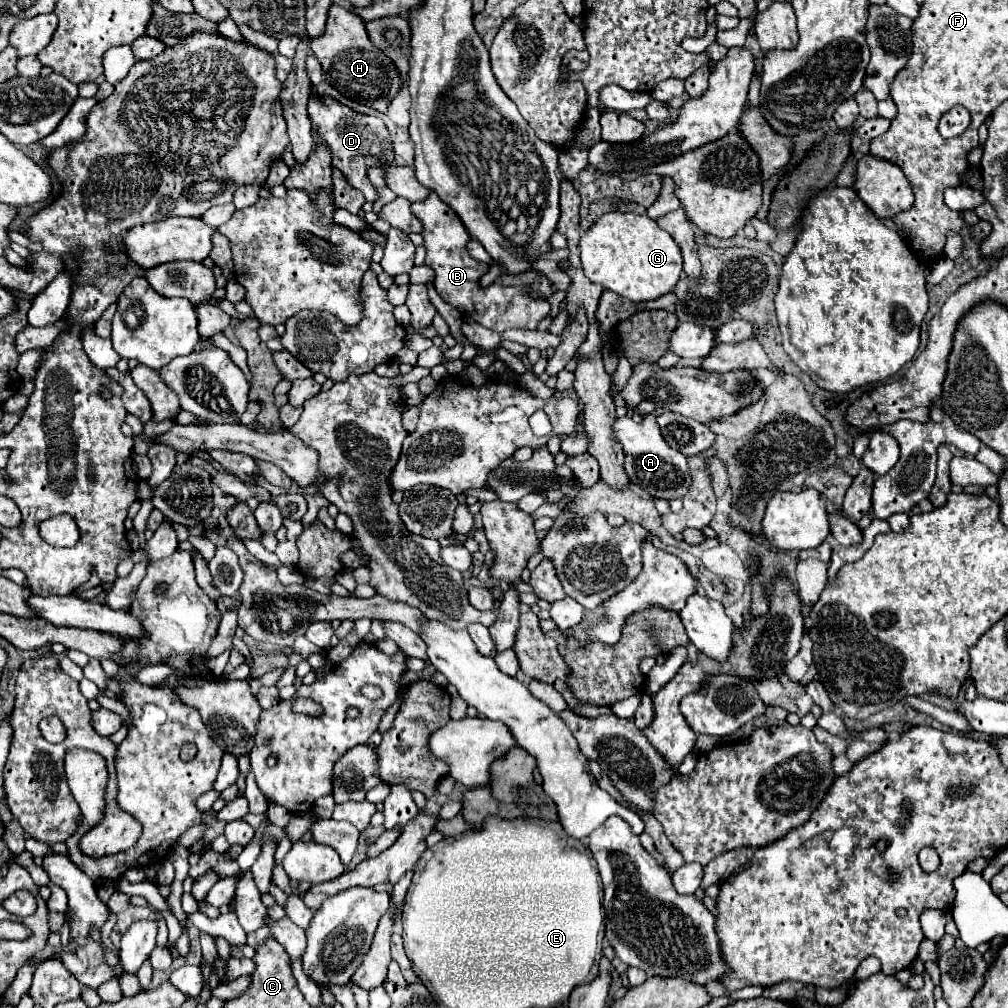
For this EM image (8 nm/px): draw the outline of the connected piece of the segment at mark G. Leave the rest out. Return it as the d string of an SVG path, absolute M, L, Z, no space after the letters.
M603 214L581 234L579 246L585 276L631 302L655 300L673 292L683 274L683 258L677 242L647 214Z

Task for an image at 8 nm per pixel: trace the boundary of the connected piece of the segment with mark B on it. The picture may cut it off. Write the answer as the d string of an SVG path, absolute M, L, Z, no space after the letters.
M435 192L429 194L427 200L415 202L411 206L413 214L423 222L423 238L425 238L425 264L435 272L435 290L437 294L451 306L459 308L463 314L475 316L469 318L489 330L503 332L507 328L523 328L535 330L537 324L551 312L551 304L547 300L533 300L525 296L525 282L519 276L503 274L489 286L481 286L479 278L489 270L485 262L477 262L467 254L469 232L463 228L463 222L455 216L453 208L449 208Z

